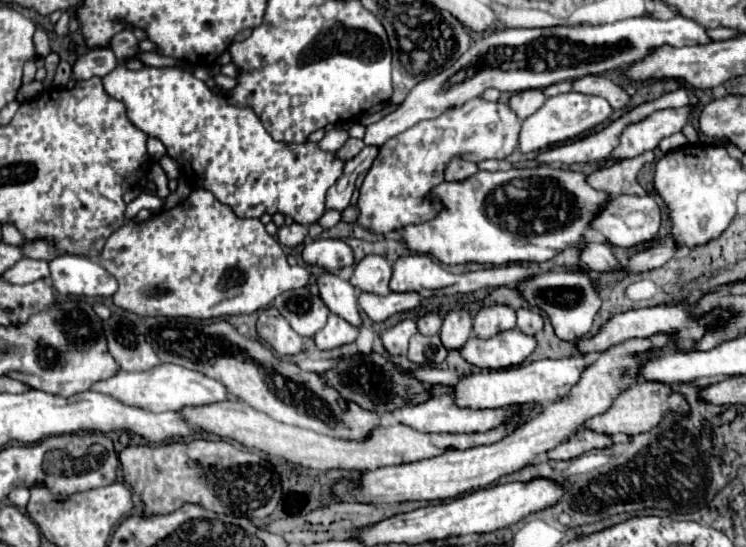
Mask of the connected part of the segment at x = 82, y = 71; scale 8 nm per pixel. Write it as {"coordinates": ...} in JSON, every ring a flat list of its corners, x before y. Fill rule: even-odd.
{"coordinates":[[93,48,87,54,79,56,79,60,73,64,73,76,81,78,81,80,87,80,93,76,103,78,117,64,119,64,119,60,115,58,111,48]]}

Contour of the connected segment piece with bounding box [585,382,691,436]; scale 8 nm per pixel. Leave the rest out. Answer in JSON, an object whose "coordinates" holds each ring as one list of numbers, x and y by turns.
{"coordinates":[[641,382,629,388,627,392,623,392,623,396,619,396,619,400,615,400,615,404,603,416,595,416,595,420,587,420,585,428,591,428,595,432,607,432,611,436,619,432,633,436,633,434,641,434,655,428,667,414,689,416,691,408,685,396,681,392,671,390,667,384,661,384,661,382]]}

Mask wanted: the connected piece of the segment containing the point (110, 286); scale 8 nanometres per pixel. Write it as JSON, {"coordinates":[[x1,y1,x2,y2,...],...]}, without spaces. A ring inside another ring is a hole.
{"coordinates":[[59,254,49,260,49,278,59,294,111,296,117,288,115,278,97,262,75,254]]}

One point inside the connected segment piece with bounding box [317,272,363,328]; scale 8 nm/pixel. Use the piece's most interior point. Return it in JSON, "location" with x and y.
{"location":[340,297]}

